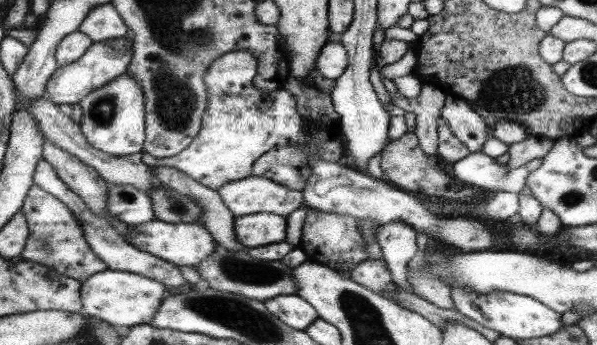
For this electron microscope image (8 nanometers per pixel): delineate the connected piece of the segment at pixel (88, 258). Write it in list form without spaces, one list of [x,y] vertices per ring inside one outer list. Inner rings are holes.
[[[34,185],[27,194],[21,212],[25,214],[30,229],[28,241],[19,256],[24,263],[33,261],[49,266],[60,275],[75,278],[81,283],[89,276],[108,269],[107,264],[89,247],[82,225],[63,201]]]

